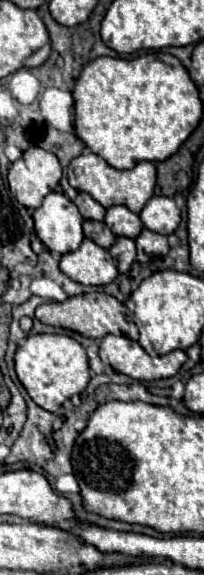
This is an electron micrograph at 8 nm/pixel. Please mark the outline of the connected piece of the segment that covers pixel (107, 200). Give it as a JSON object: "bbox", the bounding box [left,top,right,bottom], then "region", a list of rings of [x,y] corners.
{"bbox":[68,152,156,214],"region":[[[82,152],[78,158],[72,160],[72,164],[68,166],[68,180],[70,186],[90,194],[96,202],[100,202],[104,208],[122,204],[128,210],[134,210],[134,214],[138,214],[144,204],[152,198],[154,194],[154,186],[156,186],[156,168],[152,162],[138,162],[138,166],[130,168],[130,170],[116,170],[112,166],[108,166],[100,156],[92,154],[92,152]]]}

